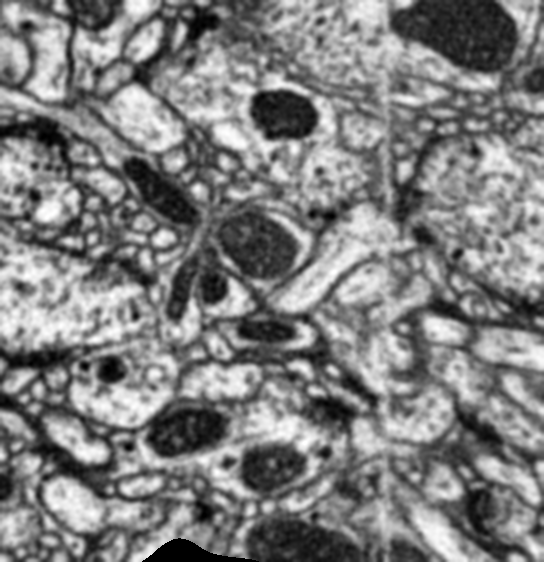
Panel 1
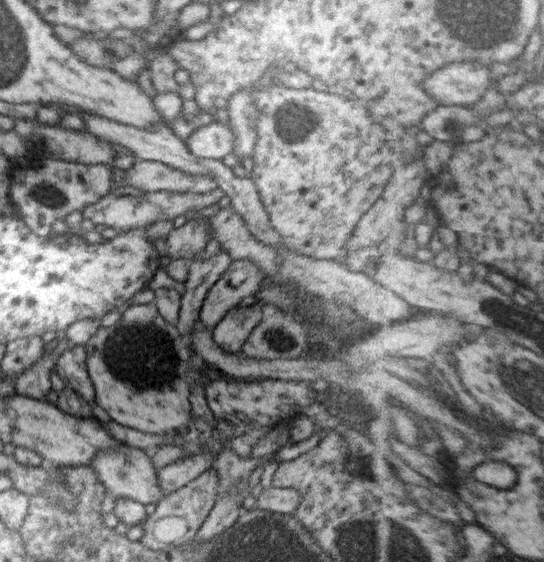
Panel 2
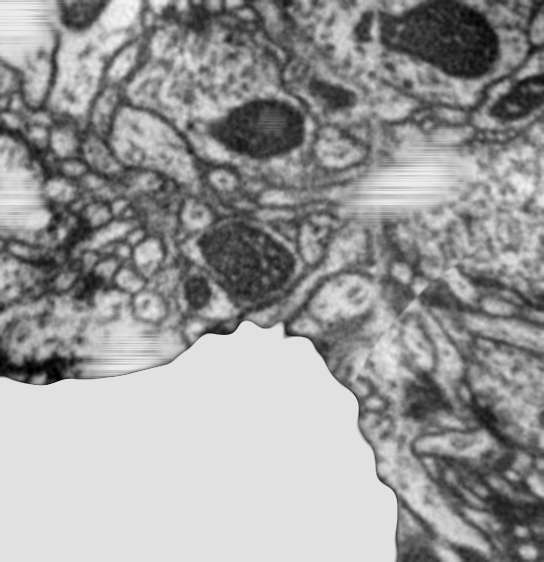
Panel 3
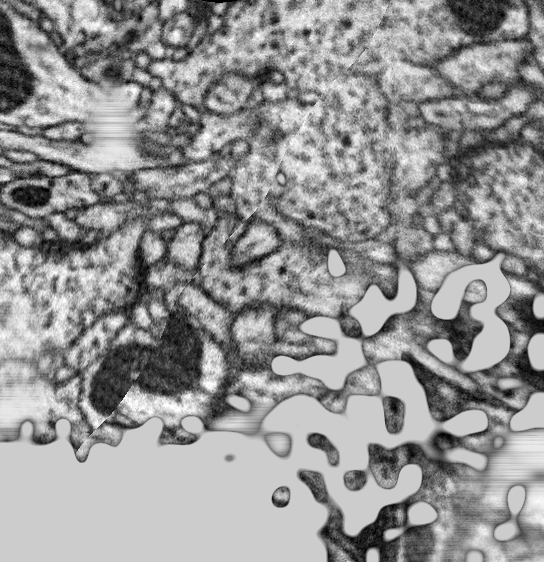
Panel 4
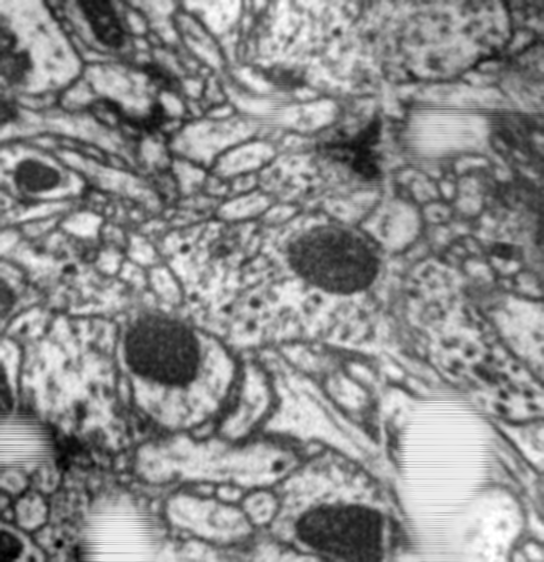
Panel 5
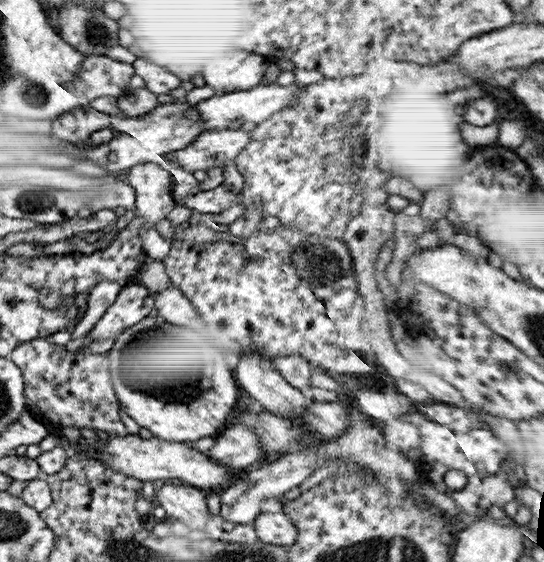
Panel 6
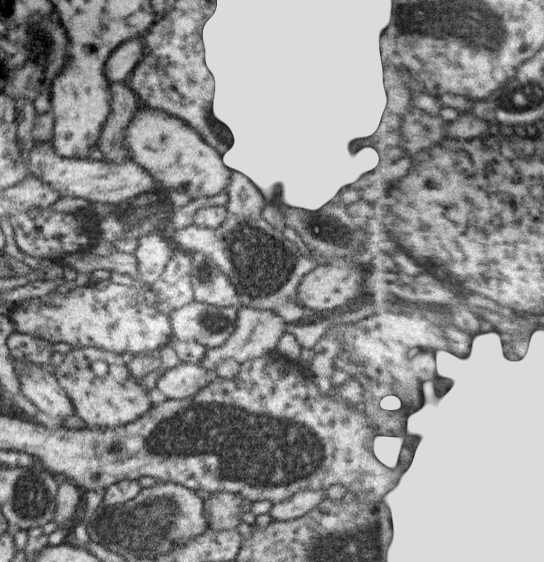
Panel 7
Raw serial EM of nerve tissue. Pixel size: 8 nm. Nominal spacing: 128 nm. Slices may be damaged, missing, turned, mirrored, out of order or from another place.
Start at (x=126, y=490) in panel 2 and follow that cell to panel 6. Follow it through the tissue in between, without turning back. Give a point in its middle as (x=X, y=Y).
(x=189, y=505)

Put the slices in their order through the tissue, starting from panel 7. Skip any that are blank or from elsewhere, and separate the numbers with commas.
7, 3, 1, 2, 4, 6, 5

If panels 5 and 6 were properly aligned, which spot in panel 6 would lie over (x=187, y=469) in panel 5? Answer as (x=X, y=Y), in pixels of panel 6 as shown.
(x=193, y=475)

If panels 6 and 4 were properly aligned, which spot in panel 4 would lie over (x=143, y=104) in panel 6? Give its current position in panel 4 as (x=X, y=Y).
(x=148, y=123)

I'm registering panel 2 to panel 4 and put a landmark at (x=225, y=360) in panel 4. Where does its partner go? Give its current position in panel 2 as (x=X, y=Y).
(x=211, y=377)

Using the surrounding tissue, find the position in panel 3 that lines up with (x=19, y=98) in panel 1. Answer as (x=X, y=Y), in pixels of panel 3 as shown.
(x=8, y=108)

